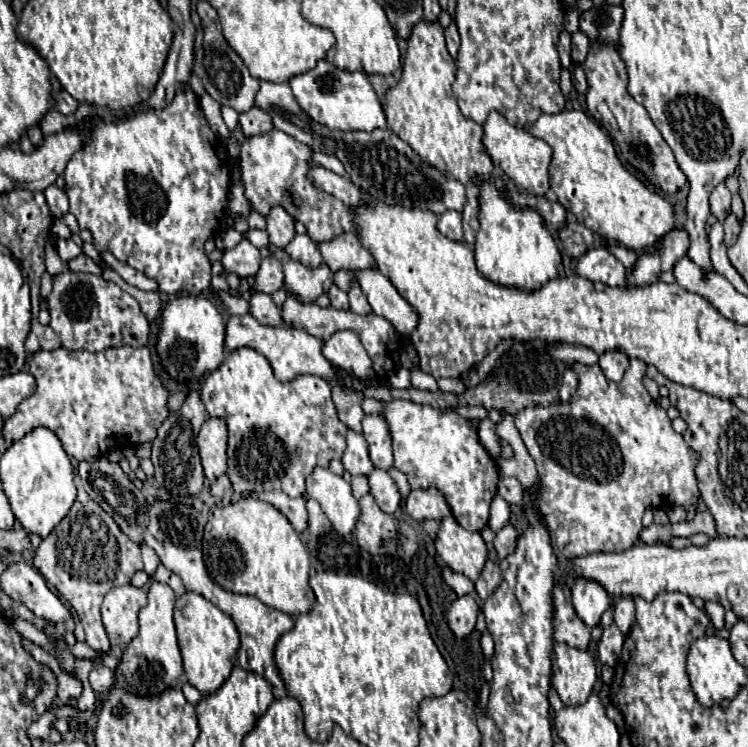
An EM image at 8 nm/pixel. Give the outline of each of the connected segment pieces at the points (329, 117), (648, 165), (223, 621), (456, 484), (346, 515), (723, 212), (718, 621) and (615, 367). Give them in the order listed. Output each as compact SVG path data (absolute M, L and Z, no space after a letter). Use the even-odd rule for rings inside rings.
M318 61L314 69L294 75L290 79L290 87L294 91L294 97L300 105L300 109L312 117L312 121L326 125L328 129L338 131L374 131L386 127L386 115L382 111L382 105L368 81L366 73L360 71L342 71L334 67L328 61Z
M590 45L588 59L584 61L584 73L588 79L588 93L586 93L588 111L610 133L616 147L620 149L622 159L628 161L634 169L638 169L638 173L648 183L652 183L656 189L660 189L664 193L674 193L674 191L682 189L686 185L686 175L678 169L678 163L674 159L672 149L668 147L668 143L664 141L660 131L654 127L648 111L640 103L636 103L632 99L632 95L628 93L628 89L626 89L628 87L628 73L626 73L626 65L624 65L622 57L618 55L618 51L614 47L608 47L608 45L604 45L604 47ZM600 101L608 103L610 111L616 117L616 127L602 121L602 115L596 109Z
M186 591L176 599L174 623L176 623L178 645L184 659L184 673L188 677L188 683L196 687L202 695L214 693L228 679L238 659L240 637L234 621L214 603L206 601L202 595Z
M402 399L386 403L382 417L386 419L392 437L394 467L408 477L410 487L436 487L446 497L452 515L464 529L484 529L500 475L496 461L486 453L476 439L476 433L468 427L468 419L460 417L454 409L440 411Z
M314 467L306 479L306 495L316 499L340 535L352 533L360 515L360 505L352 495L350 483L326 467Z
M720 183L712 193L710 193L710 211L712 215L722 223L726 215L730 213L730 203L732 203L732 193L724 183Z
M708 605L706 611L708 611L714 627L716 629L722 629L724 627L724 607L722 605Z
M614 349L614 351L602 353L598 363L600 363L602 371L606 373L606 377L608 377L610 381L616 381L616 383L618 383L618 381L624 377L628 365L630 365L630 359L628 359L628 355L626 355L624 351Z

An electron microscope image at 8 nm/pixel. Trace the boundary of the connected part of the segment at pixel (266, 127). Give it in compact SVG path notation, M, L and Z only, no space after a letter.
M252 107L250 111L240 113L240 127L246 137L264 135L274 129L272 119L268 119L268 115L264 115L264 111L260 111L260 107Z

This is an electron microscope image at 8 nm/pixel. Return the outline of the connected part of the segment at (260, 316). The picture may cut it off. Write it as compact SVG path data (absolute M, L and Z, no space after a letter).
M256 293L252 299L250 299L250 313L262 323L262 325L272 325L272 327L284 327L284 321L282 321L282 311L280 307L274 305L272 297L270 295L264 295L264 293Z

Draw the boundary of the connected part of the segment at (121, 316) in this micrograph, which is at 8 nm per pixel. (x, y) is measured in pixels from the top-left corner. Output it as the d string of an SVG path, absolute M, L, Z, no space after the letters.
M68 267L54 277L52 293L48 295L50 327L60 335L64 349L86 349L86 351L104 351L108 347L144 347L148 343L150 325L142 313L138 301L122 291L116 283L106 281L102 275L92 273L74 273Z

